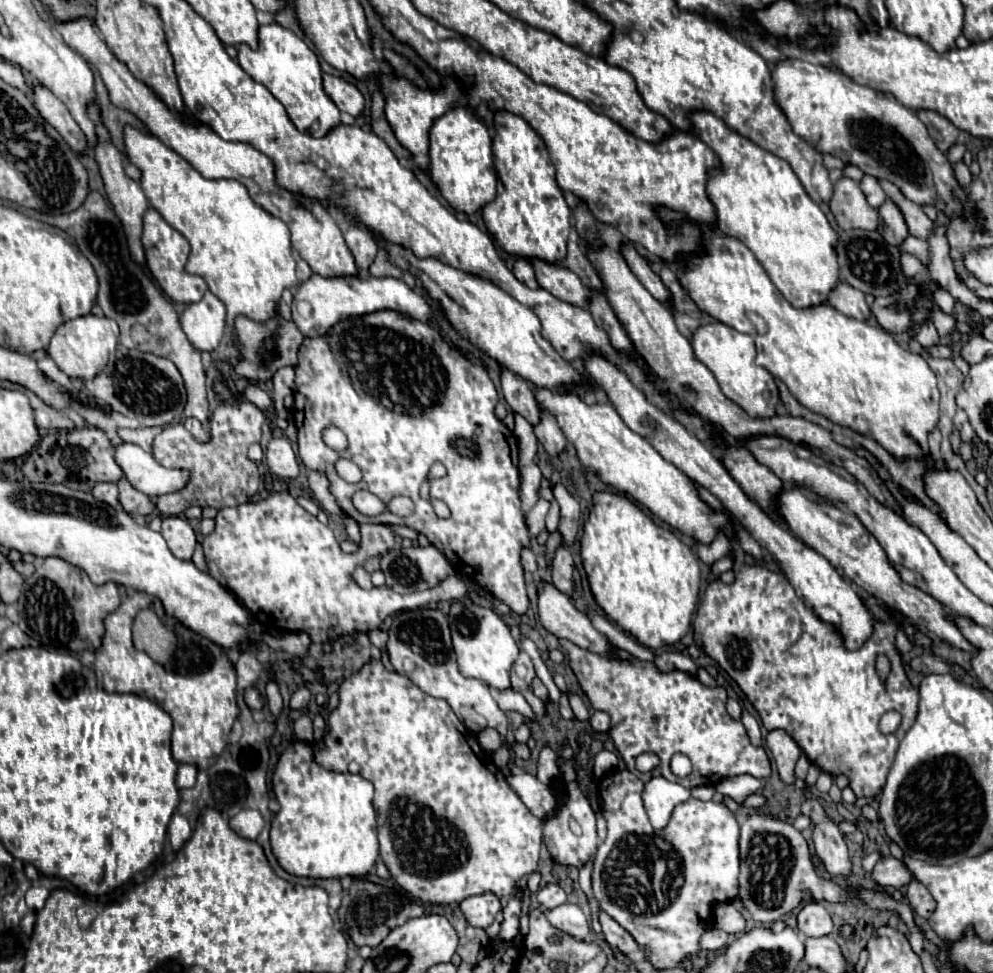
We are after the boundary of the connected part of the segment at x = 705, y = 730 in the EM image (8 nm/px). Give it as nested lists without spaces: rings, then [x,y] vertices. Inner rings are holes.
[[[560,639],[560,645],[568,653],[570,667],[592,707],[610,715],[610,737],[626,761],[628,771],[638,779],[648,781],[650,777],[662,775],[668,781],[692,789],[698,785],[716,785],[724,777],[742,773],[756,779],[770,777],[770,759],[766,751],[754,747],[744,725],[728,715],[728,695],[724,687],[706,687],[684,671],[662,673],[654,663],[640,661],[622,649],[618,649],[618,657],[602,657],[600,653],[580,649],[566,639]],[[640,753],[656,753],[660,765],[650,773],[640,773],[634,767],[634,759]],[[674,753],[684,753],[692,761],[692,773],[684,779],[670,773],[670,757]]]

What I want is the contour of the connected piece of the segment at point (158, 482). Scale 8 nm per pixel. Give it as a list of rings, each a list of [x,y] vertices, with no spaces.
[[[122,443],[116,447],[116,461],[124,469],[126,479],[148,497],[160,497],[184,489],[190,481],[186,469],[166,469],[154,461],[152,453],[142,451],[138,445]]]

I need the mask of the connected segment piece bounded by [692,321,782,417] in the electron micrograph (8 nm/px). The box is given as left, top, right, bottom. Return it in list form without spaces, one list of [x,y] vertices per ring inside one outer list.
[[[720,321],[702,325],[694,333],[692,349],[694,349],[696,359],[702,361],[714,373],[726,397],[730,397],[734,403],[746,409],[750,417],[774,417],[776,415],[776,407],[782,403],[776,381],[770,375],[770,371],[756,365],[756,345],[748,333],[740,333]]]

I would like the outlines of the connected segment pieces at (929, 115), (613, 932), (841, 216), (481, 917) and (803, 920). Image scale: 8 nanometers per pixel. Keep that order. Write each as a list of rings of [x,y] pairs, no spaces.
[[[920,109],[916,111],[916,115],[920,117],[920,121],[926,125],[930,137],[934,139],[934,143],[938,145],[938,149],[942,153],[948,153],[948,149],[956,143],[958,139],[958,129],[946,119],[942,117],[940,113],[936,111],[926,111],[926,109]]]
[[[598,911],[598,921],[600,921],[602,931],[604,931],[604,935],[606,935],[606,939],[608,939],[610,945],[616,945],[624,953],[636,953],[636,951],[640,951],[640,947],[634,943],[634,939],[610,915],[606,915],[604,911]]]
[[[848,177],[834,185],[830,211],[842,229],[868,229],[878,227],[878,211],[868,205],[860,185]]]
[[[482,893],[482,895],[474,895],[474,897],[468,897],[466,901],[462,901],[460,909],[470,925],[488,929],[494,921],[496,913],[502,909],[502,905],[500,905],[498,897],[494,897],[494,893]]]
[[[818,901],[804,905],[796,915],[796,921],[798,921],[798,931],[806,937],[822,937],[834,931],[828,911]]]

